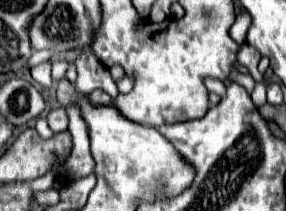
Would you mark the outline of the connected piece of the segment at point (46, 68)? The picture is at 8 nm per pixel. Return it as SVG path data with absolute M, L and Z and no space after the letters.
M40 63L36 67L30 69L32 71L32 77L36 83L40 83L44 89L50 89L52 87L52 77L50 77L50 63Z

